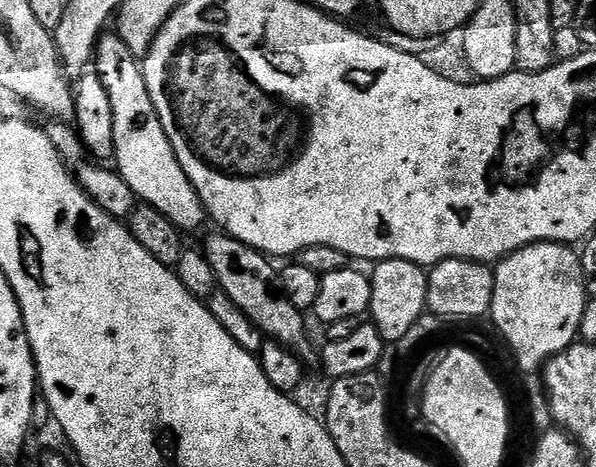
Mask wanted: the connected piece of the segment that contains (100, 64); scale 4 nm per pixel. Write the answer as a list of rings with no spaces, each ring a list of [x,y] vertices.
[[[97,39],[95,43],[94,72],[100,77],[108,108],[112,112],[111,155],[116,156],[115,171],[130,186],[137,201],[158,210],[181,233],[196,232],[203,226],[204,220],[206,224],[204,204],[178,166],[176,155],[166,138],[166,130],[162,130],[162,122],[150,102],[141,65],[135,59],[120,57],[125,48],[121,40],[104,39]]]

